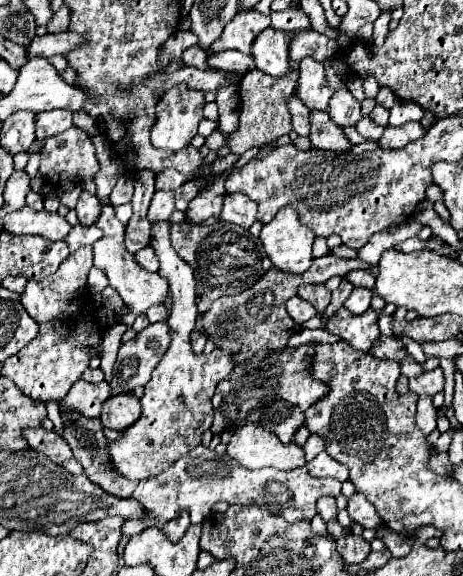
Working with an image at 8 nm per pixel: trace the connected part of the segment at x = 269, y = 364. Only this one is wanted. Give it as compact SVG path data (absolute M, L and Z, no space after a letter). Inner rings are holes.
M316 343L300 347L284 347L282 351L258 351L246 363L234 367L234 371L218 383L212 397L214 423L212 433L222 433L226 427L236 431L246 423L260 423L268 431L274 431L282 443L290 443L298 427L304 423L304 411L322 399L330 389L328 383L316 381L310 373Z

